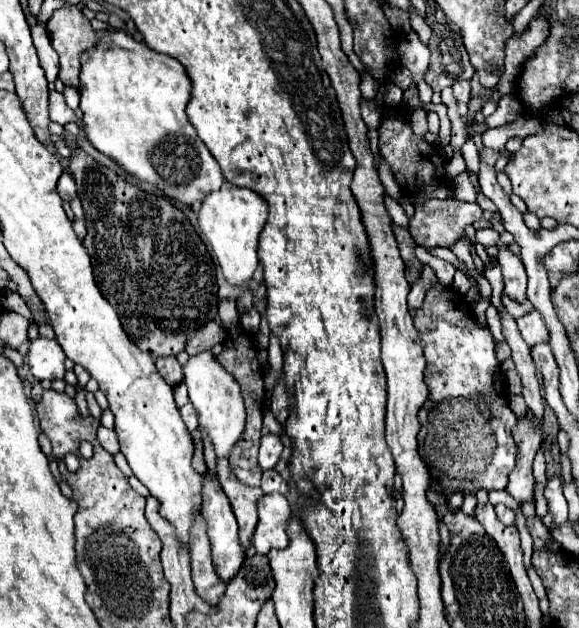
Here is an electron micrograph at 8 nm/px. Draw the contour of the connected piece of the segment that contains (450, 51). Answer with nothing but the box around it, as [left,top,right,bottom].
[425,20,473,92]

